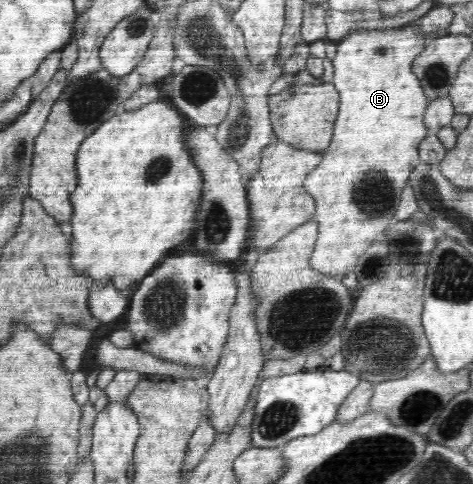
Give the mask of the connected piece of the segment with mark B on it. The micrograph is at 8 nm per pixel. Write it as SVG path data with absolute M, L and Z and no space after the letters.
M418 21L396 28L354 30L337 42L331 82L339 92L339 112L334 135L323 160L303 181L308 193L316 197L316 217L320 217L320 233L311 255L312 269L337 277L353 271L360 256L381 237L399 208L399 201L414 169L422 163L419 145L430 134L425 125L427 96L418 77L412 72L412 62L428 43L428 35L420 32Z

